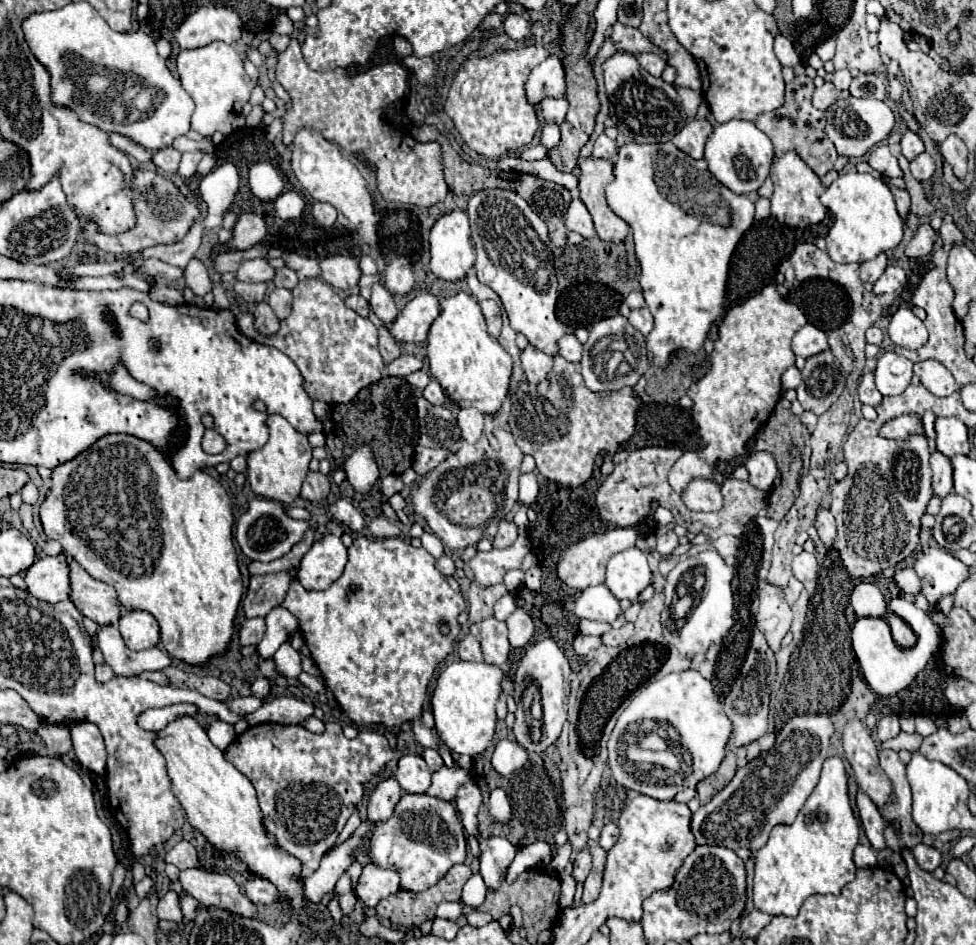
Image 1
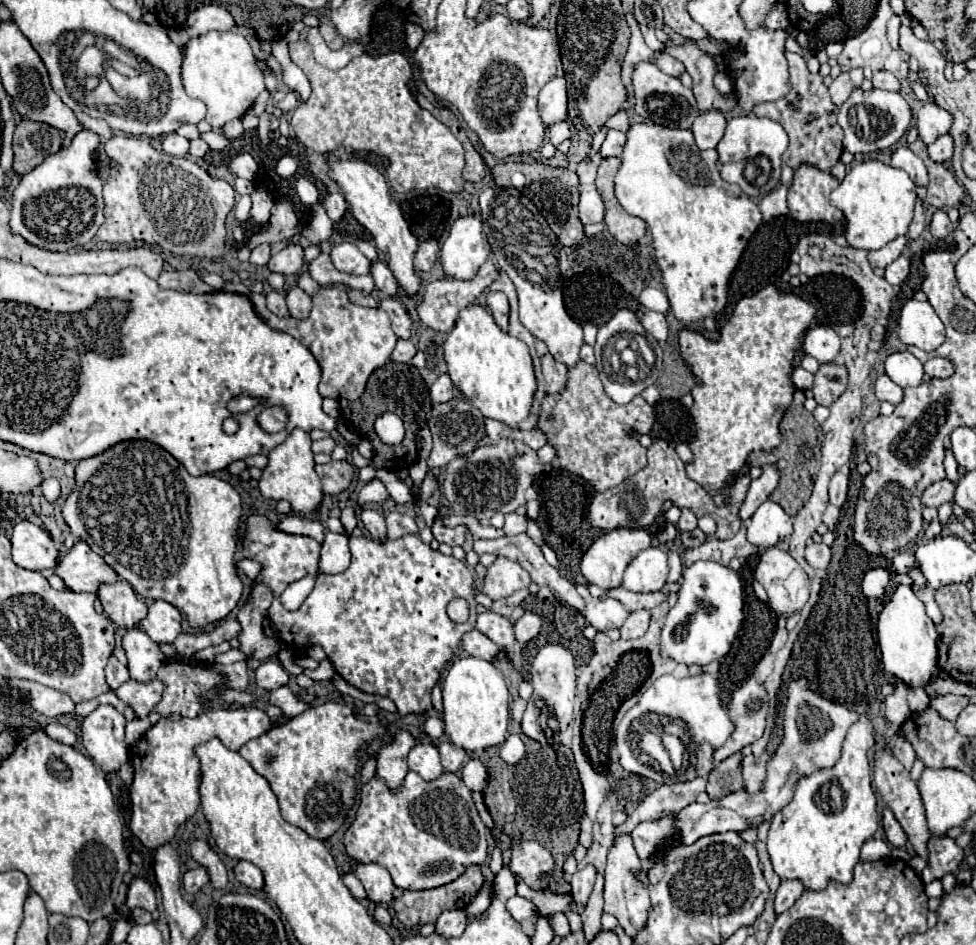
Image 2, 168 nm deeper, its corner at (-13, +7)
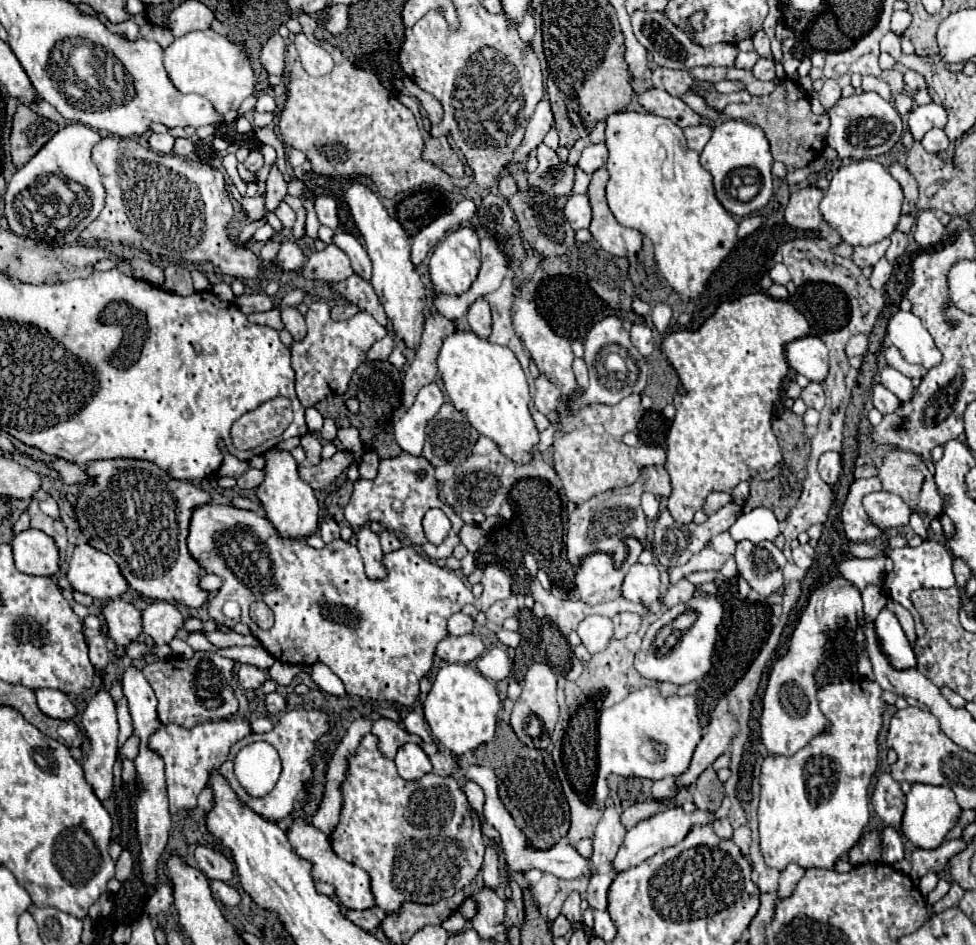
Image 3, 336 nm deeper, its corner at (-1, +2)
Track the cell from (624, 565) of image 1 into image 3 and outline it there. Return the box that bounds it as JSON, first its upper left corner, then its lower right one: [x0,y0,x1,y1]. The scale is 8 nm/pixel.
[622,565,662,613]

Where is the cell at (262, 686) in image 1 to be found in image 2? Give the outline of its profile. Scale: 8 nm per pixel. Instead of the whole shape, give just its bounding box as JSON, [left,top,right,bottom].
[256,660,288,690]

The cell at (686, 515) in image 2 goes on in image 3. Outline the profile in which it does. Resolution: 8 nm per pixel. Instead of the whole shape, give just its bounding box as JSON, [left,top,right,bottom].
[662,293,810,523]

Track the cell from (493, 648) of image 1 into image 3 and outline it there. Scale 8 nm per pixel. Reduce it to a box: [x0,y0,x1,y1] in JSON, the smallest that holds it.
[448,613,474,635]

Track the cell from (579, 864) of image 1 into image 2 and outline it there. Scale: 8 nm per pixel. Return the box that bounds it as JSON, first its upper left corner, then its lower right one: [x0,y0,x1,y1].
[568,864,596,904]

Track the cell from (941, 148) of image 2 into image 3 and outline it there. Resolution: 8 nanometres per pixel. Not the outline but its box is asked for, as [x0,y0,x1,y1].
[920,127,950,153]

